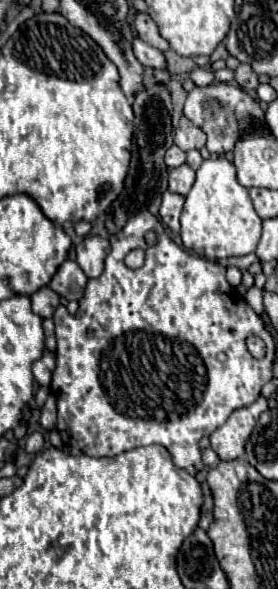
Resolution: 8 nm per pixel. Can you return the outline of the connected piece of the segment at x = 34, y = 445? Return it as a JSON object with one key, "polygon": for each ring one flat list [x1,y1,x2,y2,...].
{"polygon":[[34,432,27,438,25,444,25,451,27,453,38,453,42,450,44,445,44,438,40,432]]}

